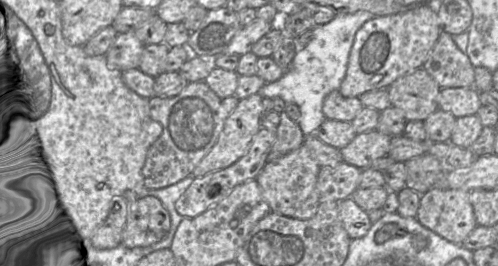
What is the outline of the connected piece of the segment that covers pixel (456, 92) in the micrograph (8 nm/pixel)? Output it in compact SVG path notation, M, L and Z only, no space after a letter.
M474 87L443 88L438 95L438 106L456 118L474 115L482 106L480 92Z

